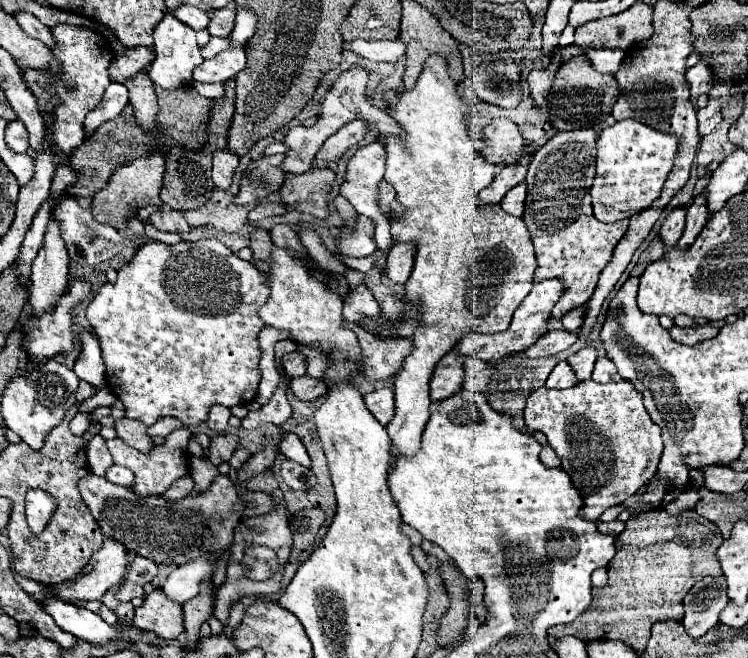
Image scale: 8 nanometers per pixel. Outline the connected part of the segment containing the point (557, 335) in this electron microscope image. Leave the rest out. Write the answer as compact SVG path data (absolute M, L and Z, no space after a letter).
M548 331L544 337L540 337L540 341L536 341L536 345L532 345L532 349L526 349L522 355L524 357L548 357L548 355L556 355L556 353L568 349L570 345L574 345L576 341L578 341L576 333Z

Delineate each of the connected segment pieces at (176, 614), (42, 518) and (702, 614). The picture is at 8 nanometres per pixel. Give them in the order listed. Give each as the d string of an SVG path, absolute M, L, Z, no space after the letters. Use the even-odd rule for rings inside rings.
M162 589L146 595L144 603L136 609L134 615L134 627L150 631L162 639L178 639L184 633L182 621L182 605L164 599Z
M30 489L26 493L26 519L34 535L40 535L40 531L48 525L54 509L56 501L46 491Z
M706 577L698 581L684 597L684 619L686 633L694 639L706 635L716 623L720 611L728 605L724 589L724 577Z

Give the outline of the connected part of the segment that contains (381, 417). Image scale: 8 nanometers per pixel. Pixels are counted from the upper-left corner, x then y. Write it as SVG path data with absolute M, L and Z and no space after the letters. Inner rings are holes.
M384 387L384 389L376 389L368 395L364 395L364 403L368 407L368 411L378 419L380 425L388 425L394 417L394 393L392 389Z

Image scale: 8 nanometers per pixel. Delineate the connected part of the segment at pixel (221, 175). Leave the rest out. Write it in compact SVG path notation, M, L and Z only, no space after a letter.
M228 149L214 153L214 167L212 167L214 185L218 189L228 189L232 185L232 175L236 167L238 167L238 157L234 153L228 153Z

